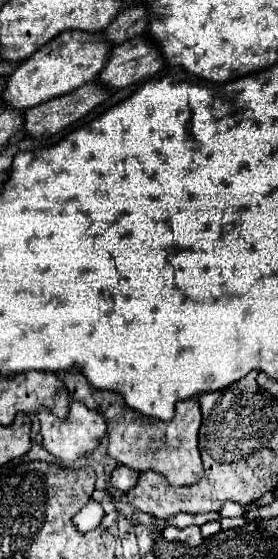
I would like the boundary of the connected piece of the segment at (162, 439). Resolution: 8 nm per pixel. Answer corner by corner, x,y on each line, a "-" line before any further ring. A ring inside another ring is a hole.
78,370
66,372
64,386
72,394
72,400
84,402
88,408
96,410
98,414
104,414
106,424
108,424
108,436
110,436
108,454
120,464
130,466
132,470
138,470
138,472
156,470
172,486
190,486
190,484
196,484
204,476
200,450
198,450
198,428
200,428
202,414
200,414
200,404
196,398
178,402
176,416
170,422
162,422
162,420
148,418
134,412
118,392
94,390

